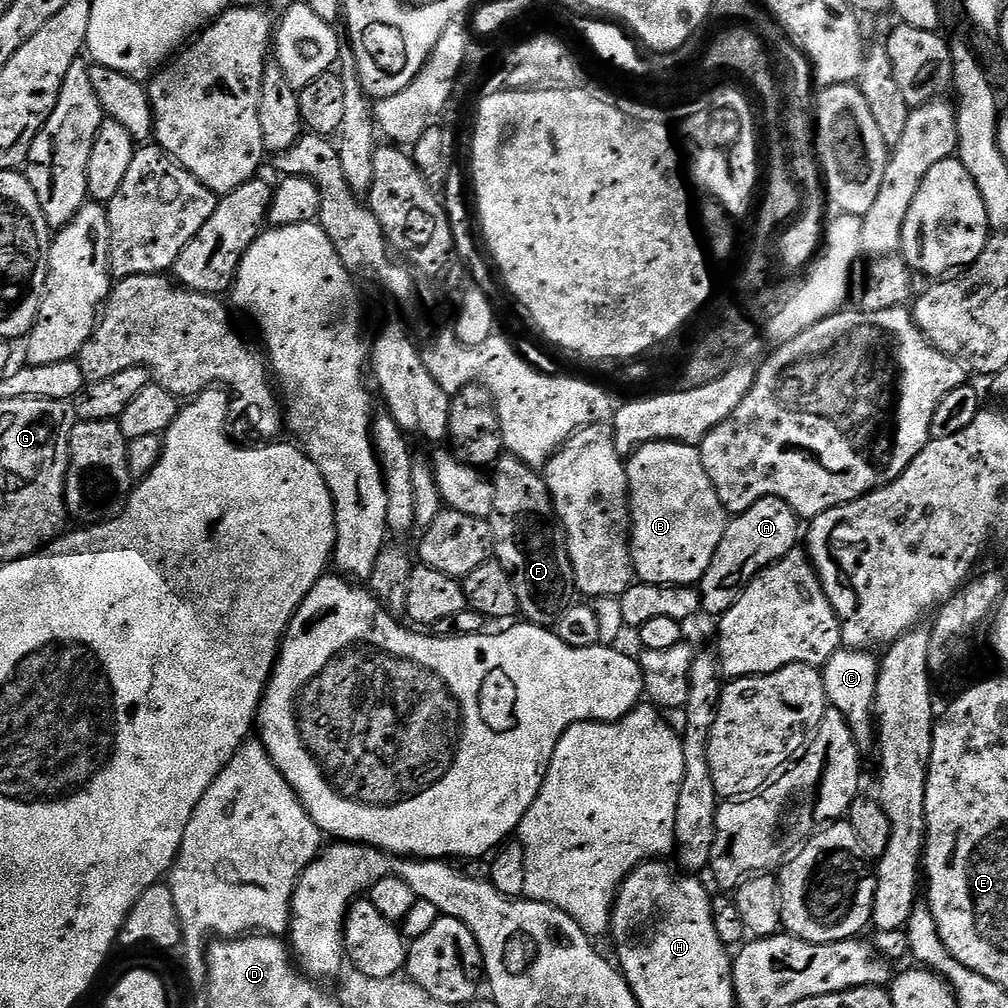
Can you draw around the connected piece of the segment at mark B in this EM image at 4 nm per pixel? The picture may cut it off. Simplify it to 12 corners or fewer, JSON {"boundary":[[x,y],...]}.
{"boundary":[[699,447],[627,457],[635,579],[699,585],[730,519]]}

